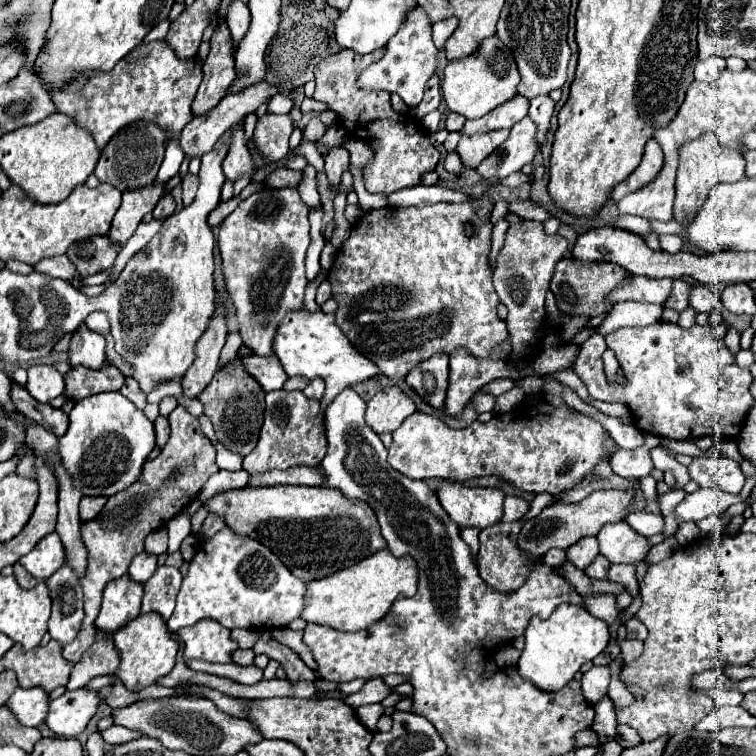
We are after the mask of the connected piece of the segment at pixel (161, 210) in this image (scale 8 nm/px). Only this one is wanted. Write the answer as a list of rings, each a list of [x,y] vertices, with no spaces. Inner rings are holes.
[[[164,195],[164,197],[158,201],[158,205],[154,207],[152,215],[154,215],[154,219],[166,219],[166,217],[170,217],[170,215],[174,213],[174,209],[176,209],[176,203],[174,203],[172,195]]]

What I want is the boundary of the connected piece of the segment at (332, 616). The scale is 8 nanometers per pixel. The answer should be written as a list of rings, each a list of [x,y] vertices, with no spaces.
[[[380,549],[352,567],[346,567],[330,577],[308,583],[310,603],[302,619],[344,631],[360,631],[382,619],[398,597],[412,597],[418,591],[418,565],[412,555],[394,557],[388,549]]]

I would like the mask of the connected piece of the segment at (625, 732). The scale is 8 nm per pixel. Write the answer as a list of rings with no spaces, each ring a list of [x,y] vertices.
[[[627,725],[617,726],[617,741],[623,748],[634,747],[641,742],[640,736]]]

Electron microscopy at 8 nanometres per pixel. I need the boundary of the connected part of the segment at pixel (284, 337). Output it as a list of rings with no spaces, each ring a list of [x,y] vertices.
[[[298,309],[298,311],[286,313],[286,317],[280,321],[280,327],[276,331],[272,351],[280,359],[284,371],[288,375],[306,375],[308,379],[318,375],[326,381],[326,385],[328,385],[326,393],[328,395],[324,395],[322,401],[320,401],[320,419],[322,419],[322,423],[324,423],[324,413],[326,413],[324,409],[332,403],[332,399],[344,387],[350,387],[358,381],[380,375],[380,369],[376,369],[376,365],[372,361],[368,361],[364,355],[360,355],[352,347],[348,337],[334,323],[334,315],[328,315],[320,309],[318,311]]]

